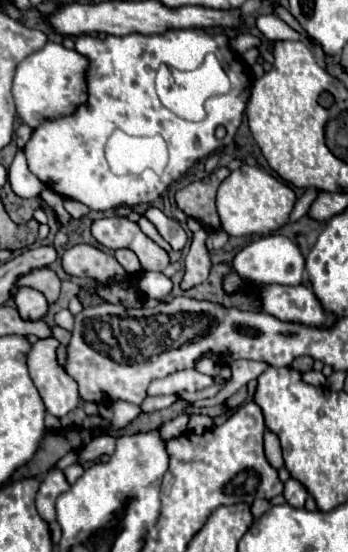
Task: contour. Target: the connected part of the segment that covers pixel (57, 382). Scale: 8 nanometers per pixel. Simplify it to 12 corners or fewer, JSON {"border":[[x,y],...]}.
{"border":[[56,338],[32,344],[28,368],[46,410],[78,406],[76,382],[56,362]]}

